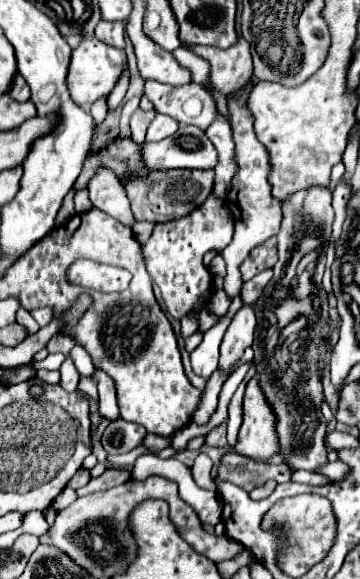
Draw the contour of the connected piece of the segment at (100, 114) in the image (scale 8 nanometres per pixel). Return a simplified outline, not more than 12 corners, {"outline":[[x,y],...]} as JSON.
{"outline":[[107,96],[91,104],[91,116],[97,126],[105,120]]}

